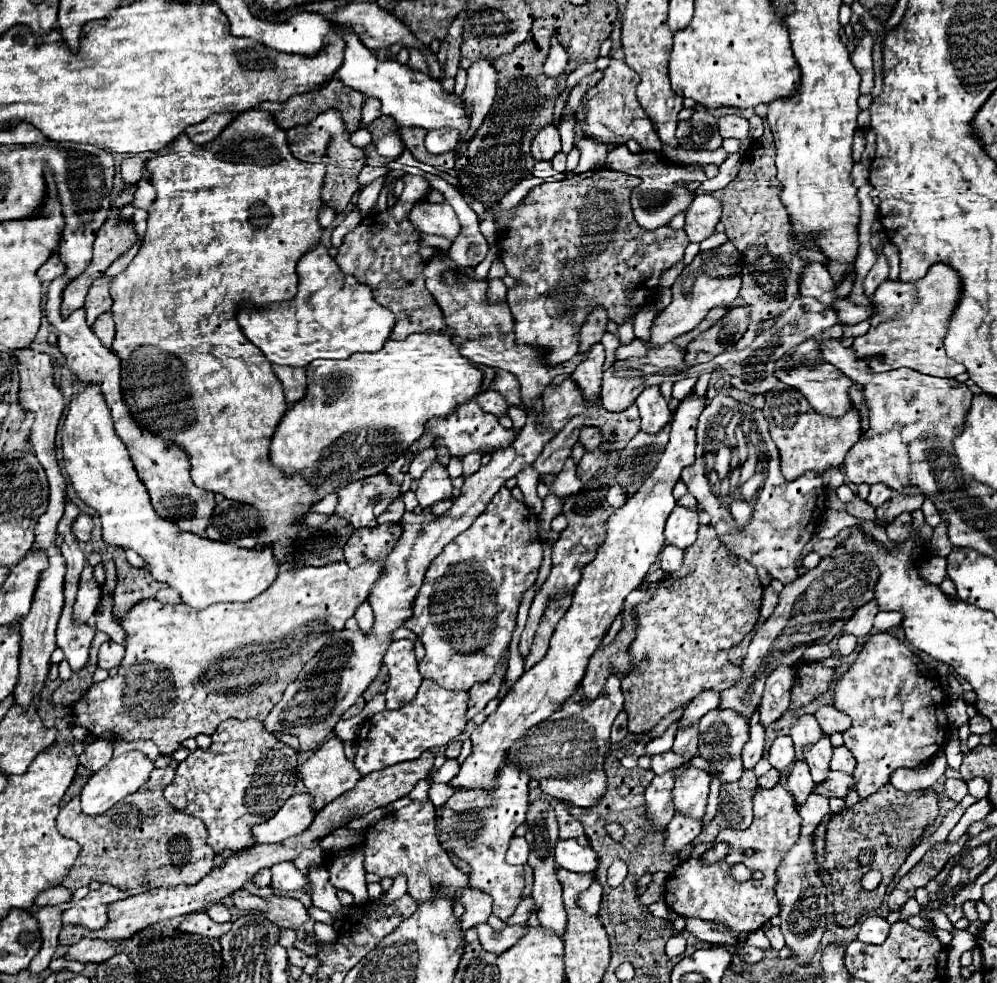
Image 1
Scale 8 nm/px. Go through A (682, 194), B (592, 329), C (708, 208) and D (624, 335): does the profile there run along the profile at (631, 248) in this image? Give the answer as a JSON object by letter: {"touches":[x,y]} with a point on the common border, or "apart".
{"A":{"touches":[635,217]},"B":{"touches":[586,318]},"C":{"touches":[686,235]},"D":{"touches":[624,318]}}

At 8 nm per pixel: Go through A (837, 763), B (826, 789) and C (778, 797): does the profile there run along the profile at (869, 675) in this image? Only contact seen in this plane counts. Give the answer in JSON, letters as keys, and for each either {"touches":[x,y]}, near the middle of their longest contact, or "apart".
{"A":{"touches":[853,756]},"B":{"touches":[854,780]},"C":"apart"}

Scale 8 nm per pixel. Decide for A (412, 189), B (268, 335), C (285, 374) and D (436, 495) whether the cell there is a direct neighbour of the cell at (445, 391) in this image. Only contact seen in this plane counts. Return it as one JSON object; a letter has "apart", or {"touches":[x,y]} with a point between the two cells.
{"A":{"touches":[418,332]},"B":{"touches":[349,355]},"C":{"touches":[306,388]},"D":"apart"}

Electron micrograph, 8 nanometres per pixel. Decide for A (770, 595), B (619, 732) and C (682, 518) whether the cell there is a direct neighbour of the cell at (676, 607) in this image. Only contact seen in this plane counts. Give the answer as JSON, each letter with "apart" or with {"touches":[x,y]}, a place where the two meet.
{"A":{"touches":[760,603]},"B":{"touches":[626,720]},"C":{"touches":[695,539]}}

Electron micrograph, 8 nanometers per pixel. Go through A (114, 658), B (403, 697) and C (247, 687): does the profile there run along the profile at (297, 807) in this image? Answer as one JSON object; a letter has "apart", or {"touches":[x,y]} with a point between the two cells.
{"A":"apart","B":"apart","C":"apart"}

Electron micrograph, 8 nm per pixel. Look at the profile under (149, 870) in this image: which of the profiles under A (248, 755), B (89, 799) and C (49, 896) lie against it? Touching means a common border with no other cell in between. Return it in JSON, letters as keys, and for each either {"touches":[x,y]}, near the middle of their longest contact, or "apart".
{"A":{"touches":[187,813]},"B":{"touches":[120,800]},"C":{"touches":[67,887]}}

